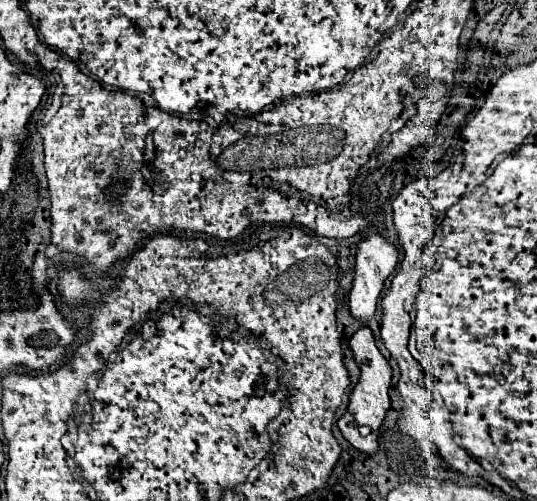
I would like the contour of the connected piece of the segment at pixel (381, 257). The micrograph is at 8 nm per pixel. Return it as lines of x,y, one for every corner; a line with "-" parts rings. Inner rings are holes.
374,234
358,244
358,254
356,254
356,274
354,274
354,286
350,292
350,314
358,322
368,322
376,314
376,304
378,296
384,290
386,278
394,272
398,262
398,250
380,234

